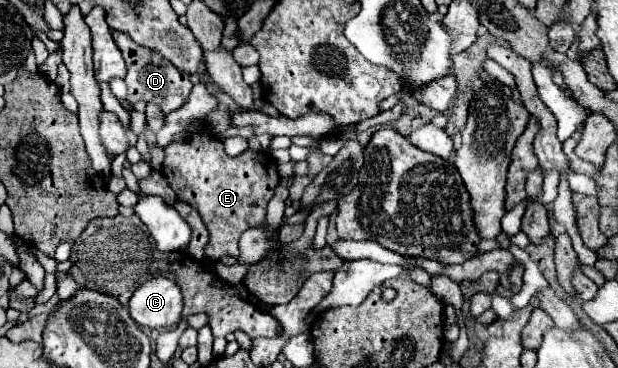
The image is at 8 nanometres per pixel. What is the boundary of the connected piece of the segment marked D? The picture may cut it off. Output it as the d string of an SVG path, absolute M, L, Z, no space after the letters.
M110 28L110 32L112 32L112 38L114 38L116 46L120 48L122 56L126 60L126 66L128 66L128 76L124 78L124 82L128 86L126 100L132 102L132 104L136 104L138 100L142 100L142 102L154 102L154 104L160 106L160 110L164 114L180 108L186 102L188 94L190 94L190 88L186 88L186 84L190 84L190 76L186 72L180 72L174 64L170 64L168 60L164 60L154 50L138 46L128 34L112 30L112 28Z

